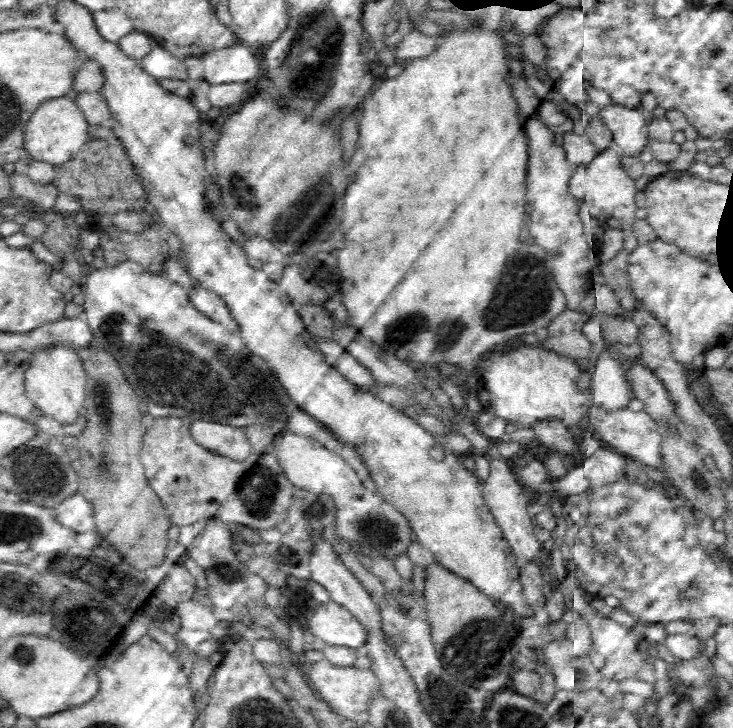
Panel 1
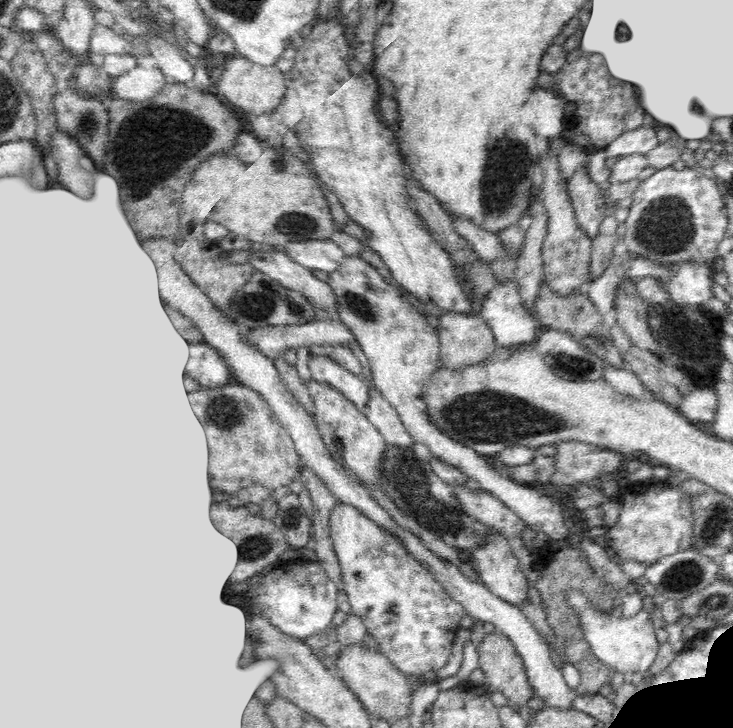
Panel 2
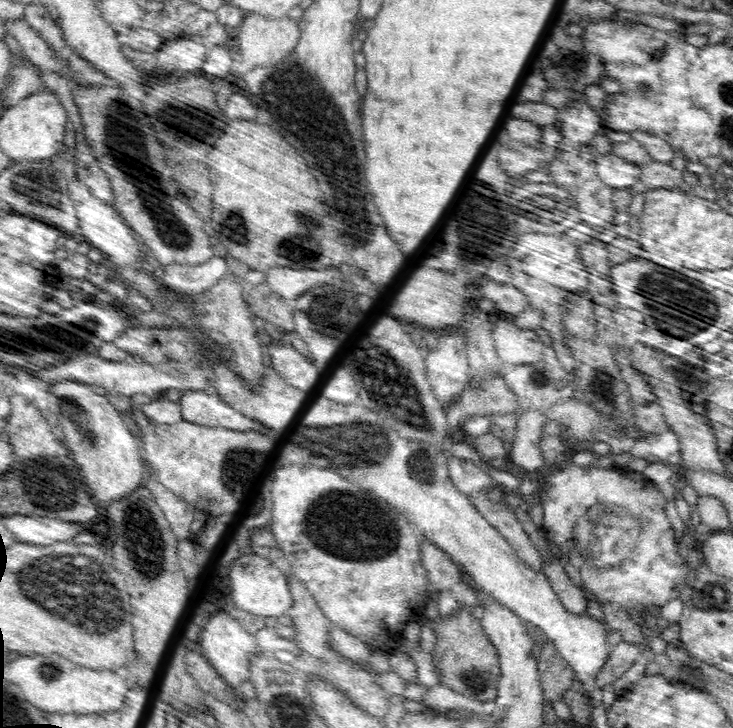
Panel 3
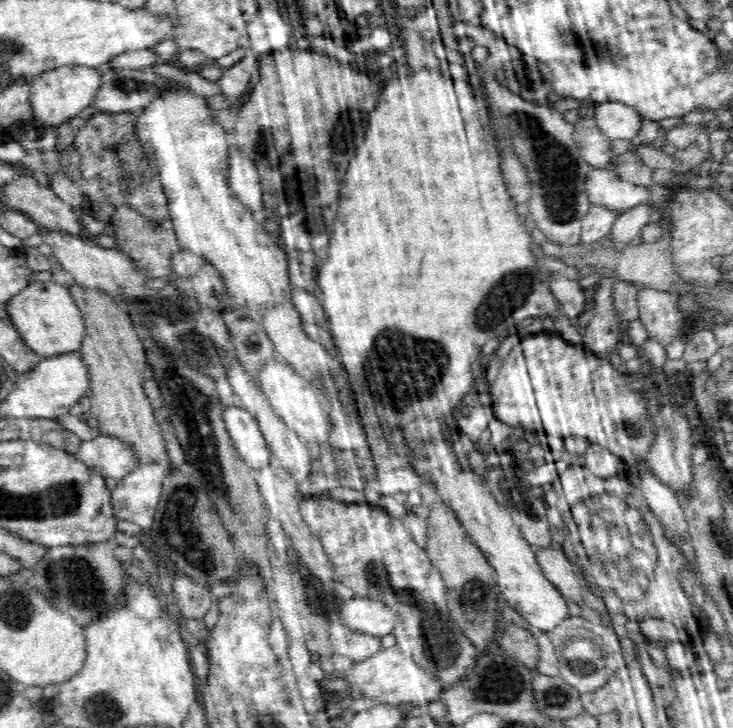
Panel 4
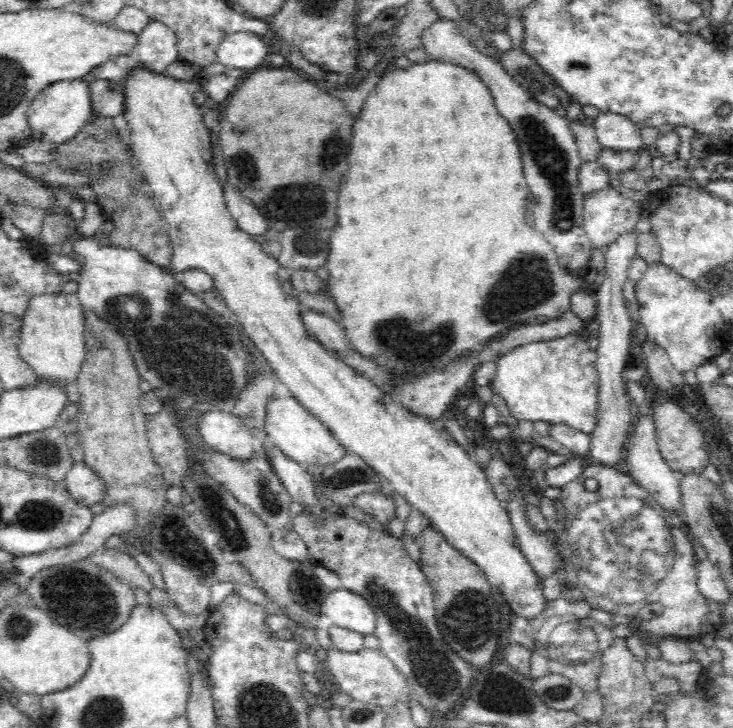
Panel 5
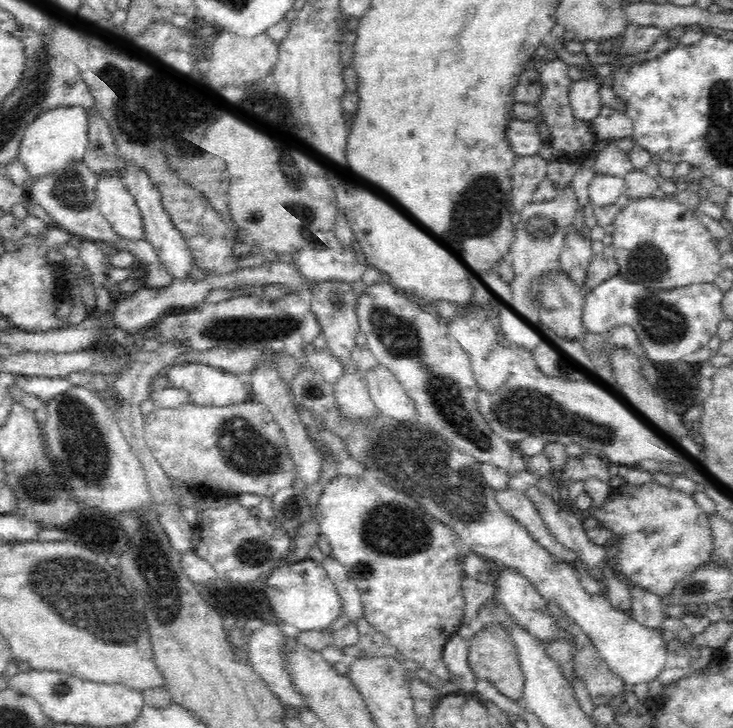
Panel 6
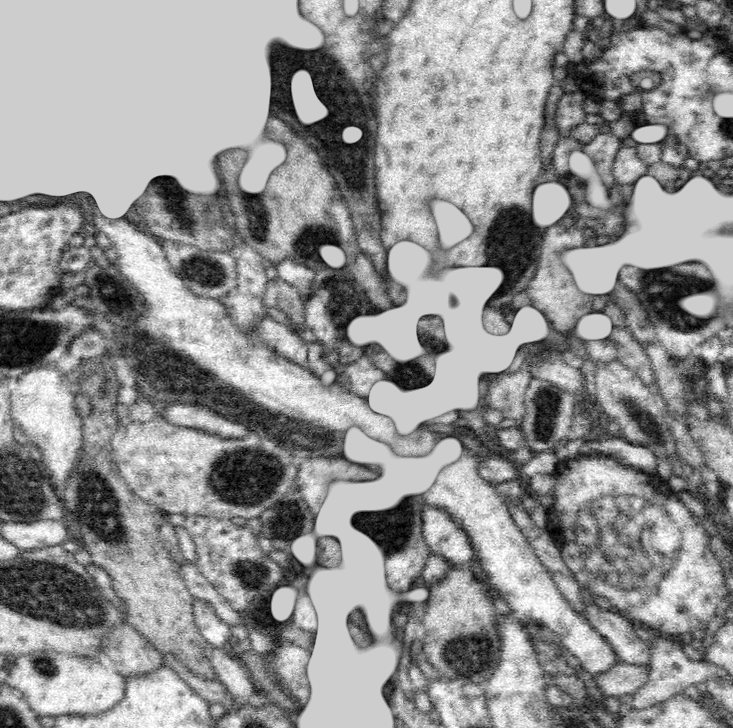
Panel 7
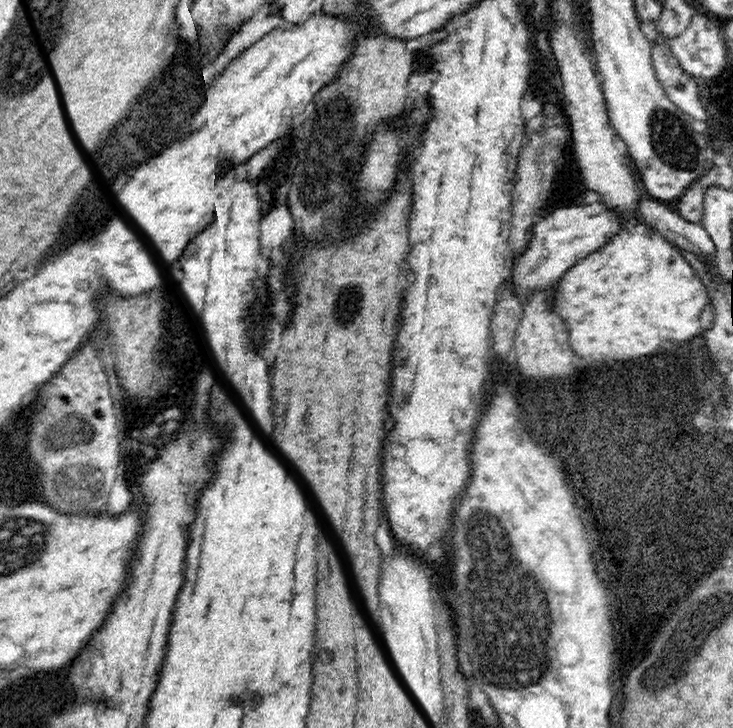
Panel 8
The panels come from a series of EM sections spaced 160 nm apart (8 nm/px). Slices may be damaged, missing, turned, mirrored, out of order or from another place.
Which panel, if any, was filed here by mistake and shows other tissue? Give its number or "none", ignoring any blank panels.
8

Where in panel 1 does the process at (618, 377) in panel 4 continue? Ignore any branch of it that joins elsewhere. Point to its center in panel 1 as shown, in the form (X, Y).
(530, 384)

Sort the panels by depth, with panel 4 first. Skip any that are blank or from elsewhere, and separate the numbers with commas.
4, 5, 1, 7, 3, 6, 2

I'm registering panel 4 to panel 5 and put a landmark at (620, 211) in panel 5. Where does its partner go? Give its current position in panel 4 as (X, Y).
(621, 206)

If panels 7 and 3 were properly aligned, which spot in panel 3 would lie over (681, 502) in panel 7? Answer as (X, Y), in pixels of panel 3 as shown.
(658, 496)

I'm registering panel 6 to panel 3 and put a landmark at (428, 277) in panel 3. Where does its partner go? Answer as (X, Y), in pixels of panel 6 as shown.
(459, 280)

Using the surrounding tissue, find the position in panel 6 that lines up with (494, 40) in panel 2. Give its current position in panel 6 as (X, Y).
(461, 58)

